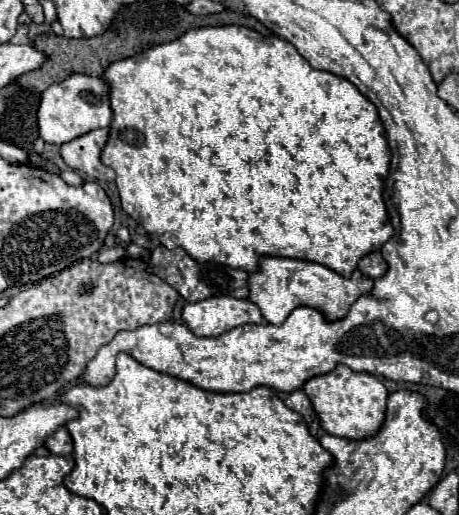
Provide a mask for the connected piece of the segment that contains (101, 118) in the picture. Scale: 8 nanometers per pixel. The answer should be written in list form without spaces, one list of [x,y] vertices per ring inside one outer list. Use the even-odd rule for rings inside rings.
[[[71,74],[63,82],[51,84],[41,94],[41,102],[39,102],[39,110],[37,110],[37,126],[39,126],[39,136],[47,144],[61,146],[91,130],[107,128],[109,122],[111,122],[111,108],[109,108],[107,84],[103,82],[103,78]]]

